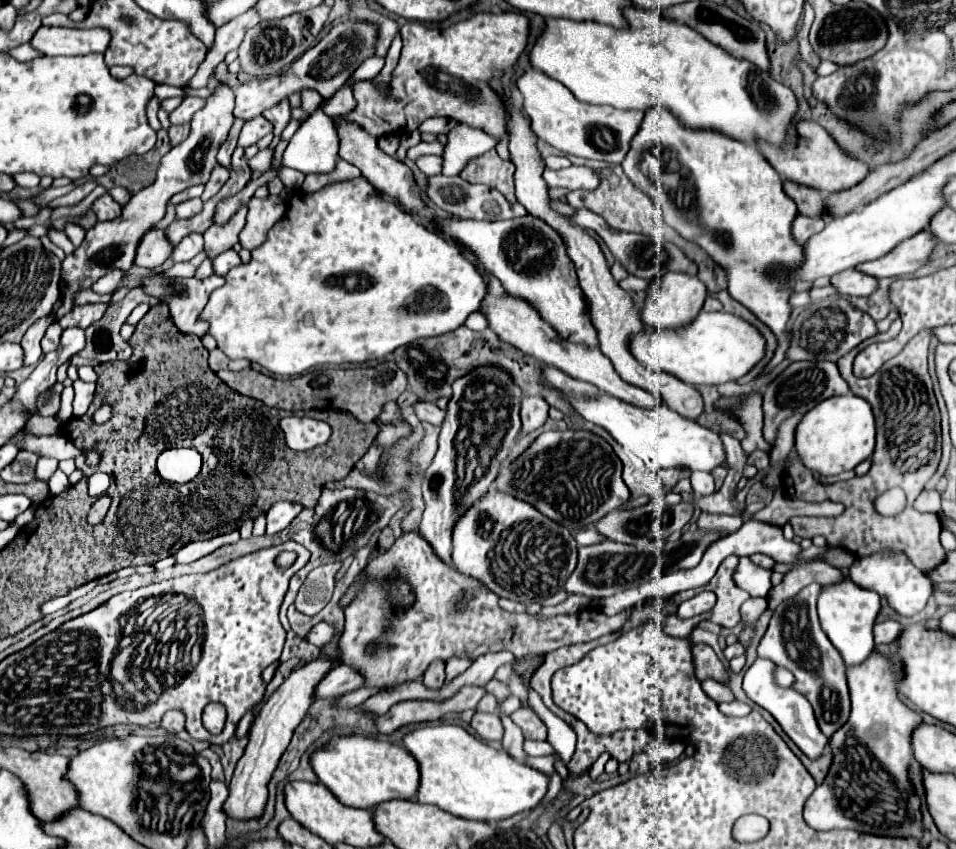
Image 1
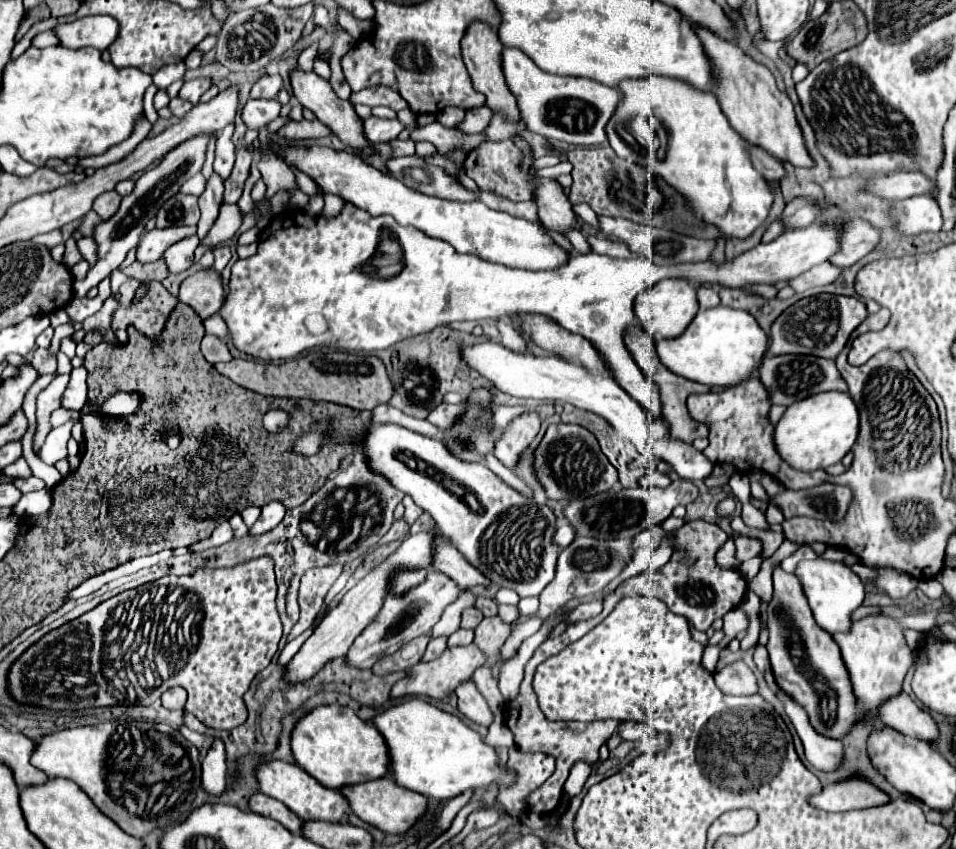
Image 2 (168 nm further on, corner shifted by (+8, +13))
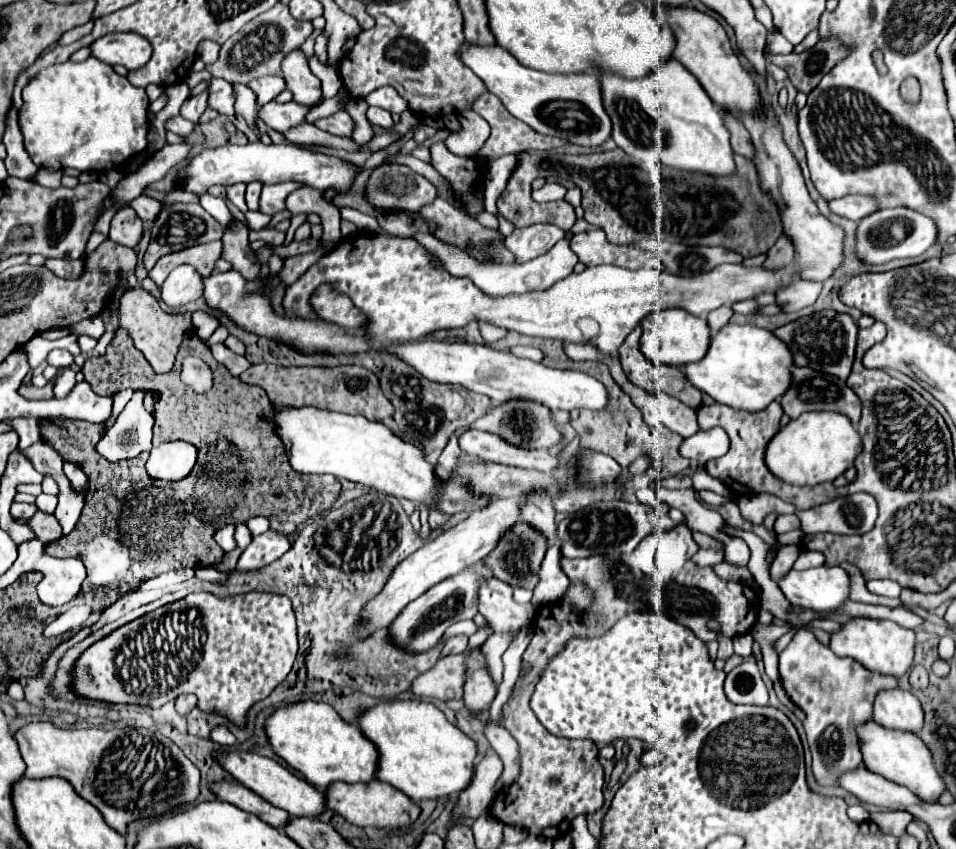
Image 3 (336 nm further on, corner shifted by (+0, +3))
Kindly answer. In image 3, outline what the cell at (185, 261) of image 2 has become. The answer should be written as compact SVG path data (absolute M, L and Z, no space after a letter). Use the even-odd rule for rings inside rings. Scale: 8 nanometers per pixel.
M179 265L169 273L169 277L163 283L161 299L171 305L185 305L203 295L203 275L193 269L193 265Z

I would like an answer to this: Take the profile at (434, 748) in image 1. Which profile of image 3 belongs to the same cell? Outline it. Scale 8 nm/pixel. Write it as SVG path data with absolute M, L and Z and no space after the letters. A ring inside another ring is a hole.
M419 699L379 703L359 717L359 727L379 749L377 779L407 793L409 797L413 797L413 801L453 797L471 785L477 743L471 737L467 737L461 729L457 729L453 723L449 723L447 717L433 703L425 703Z

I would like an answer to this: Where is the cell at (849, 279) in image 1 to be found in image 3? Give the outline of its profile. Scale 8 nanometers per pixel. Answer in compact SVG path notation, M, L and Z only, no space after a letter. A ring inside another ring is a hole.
M801 279L795 281L789 289L781 289L781 293L775 295L777 295L777 305L781 305L785 313L791 313L813 305L821 291L823 291L823 283Z

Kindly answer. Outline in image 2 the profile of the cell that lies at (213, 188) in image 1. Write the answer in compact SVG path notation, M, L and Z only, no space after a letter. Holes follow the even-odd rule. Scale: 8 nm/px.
M215 173L209 181L207 181L207 189L203 191L203 195L199 197L199 207L201 207L201 219L199 219L199 239L203 241L205 235L209 233L209 229L213 227L215 219L219 217L219 209L223 205L223 179Z

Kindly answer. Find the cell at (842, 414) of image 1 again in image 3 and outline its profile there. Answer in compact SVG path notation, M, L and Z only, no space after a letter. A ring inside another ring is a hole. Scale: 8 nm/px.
M811 411L803 413L785 425L765 451L765 463L777 477L793 485L817 485L823 481L835 481L843 475L861 451L861 435L849 417L837 411Z

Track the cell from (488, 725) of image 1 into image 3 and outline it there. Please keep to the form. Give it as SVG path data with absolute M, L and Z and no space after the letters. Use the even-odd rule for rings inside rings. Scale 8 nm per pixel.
M471 649L467 659L467 677L465 677L465 707L467 711L477 717L477 713L487 711L497 689L485 669L485 657L481 649Z

